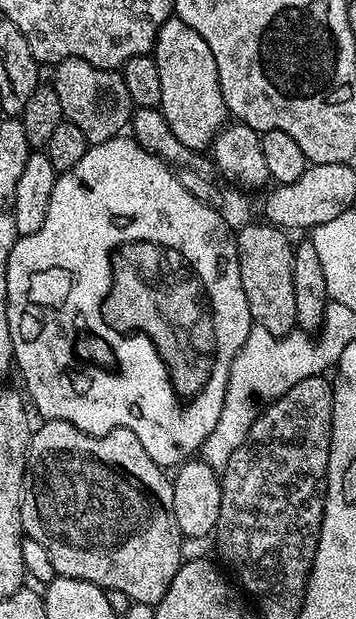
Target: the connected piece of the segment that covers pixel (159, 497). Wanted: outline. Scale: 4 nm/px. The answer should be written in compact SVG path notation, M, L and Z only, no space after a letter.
M50 419L33 430L24 471L20 516L25 536L46 548L57 576L85 579L105 591L118 589L133 603L160 603L182 562L182 536L176 528L173 505L169 472L150 461L150 453L142 449L142 441L138 441L130 429L119 427L105 435L91 435L66 421Z

